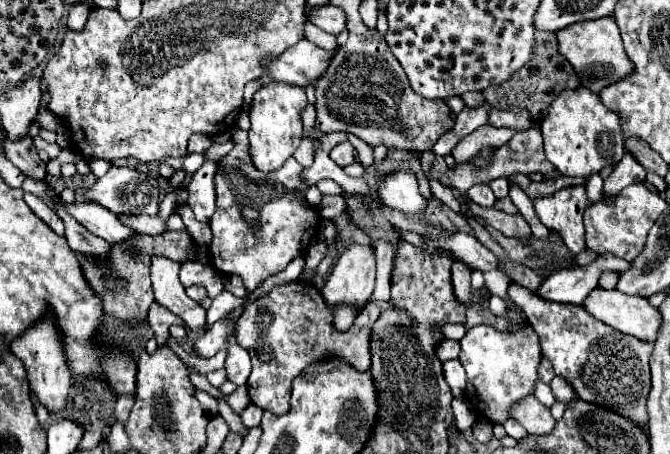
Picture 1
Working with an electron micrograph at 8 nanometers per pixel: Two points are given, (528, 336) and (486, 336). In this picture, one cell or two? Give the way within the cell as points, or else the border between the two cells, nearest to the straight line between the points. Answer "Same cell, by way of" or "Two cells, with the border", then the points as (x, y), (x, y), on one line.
Same cell, by way of (505, 343)

